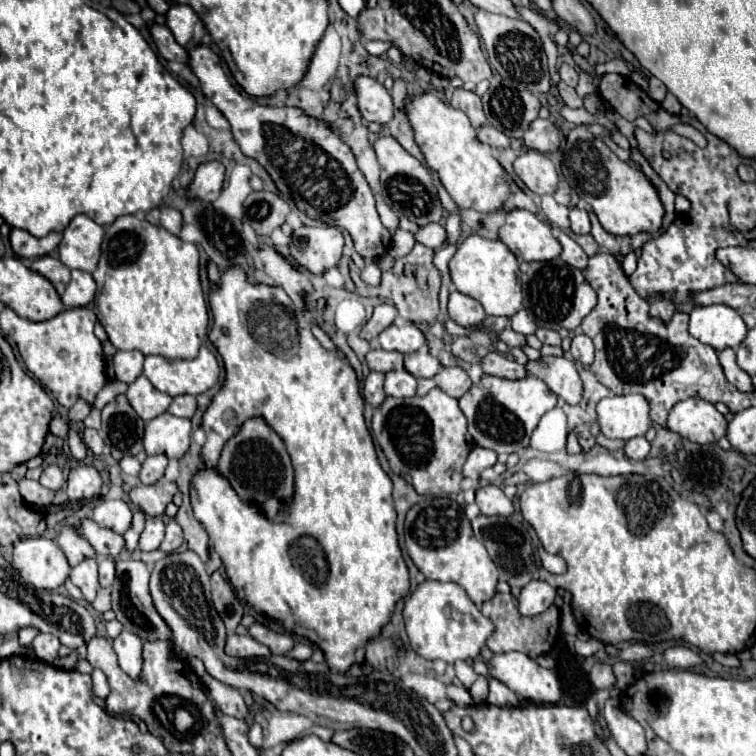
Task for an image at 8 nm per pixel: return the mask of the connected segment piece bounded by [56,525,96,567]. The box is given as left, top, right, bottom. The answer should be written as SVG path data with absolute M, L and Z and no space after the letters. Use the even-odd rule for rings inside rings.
M64 525L56 543L60 545L60 549L64 551L70 567L78 565L82 559L86 557L96 557L96 551L92 551L92 545L80 535L78 529L70 527L70 525Z

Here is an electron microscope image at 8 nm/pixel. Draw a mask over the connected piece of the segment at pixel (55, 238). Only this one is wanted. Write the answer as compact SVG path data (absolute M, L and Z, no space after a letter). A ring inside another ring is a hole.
M16 227L10 231L12 251L24 259L38 259L42 255L52 253L58 247L60 239L62 239L62 233L56 233L56 231L48 233L46 237L34 237L28 231L16 229Z

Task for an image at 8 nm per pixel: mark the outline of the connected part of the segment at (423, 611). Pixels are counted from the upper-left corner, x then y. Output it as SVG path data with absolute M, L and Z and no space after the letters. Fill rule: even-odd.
M424 581L406 599L404 621L410 643L418 655L424 659L442 659L446 663L474 661L486 639L494 633L494 623L480 613L480 609L468 599L466 591L456 583Z

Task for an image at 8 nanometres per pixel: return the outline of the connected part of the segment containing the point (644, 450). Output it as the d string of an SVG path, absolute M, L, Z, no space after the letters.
M644 437L630 439L624 445L624 455L630 457L632 461L644 461L648 457L648 453L650 453L650 443Z

